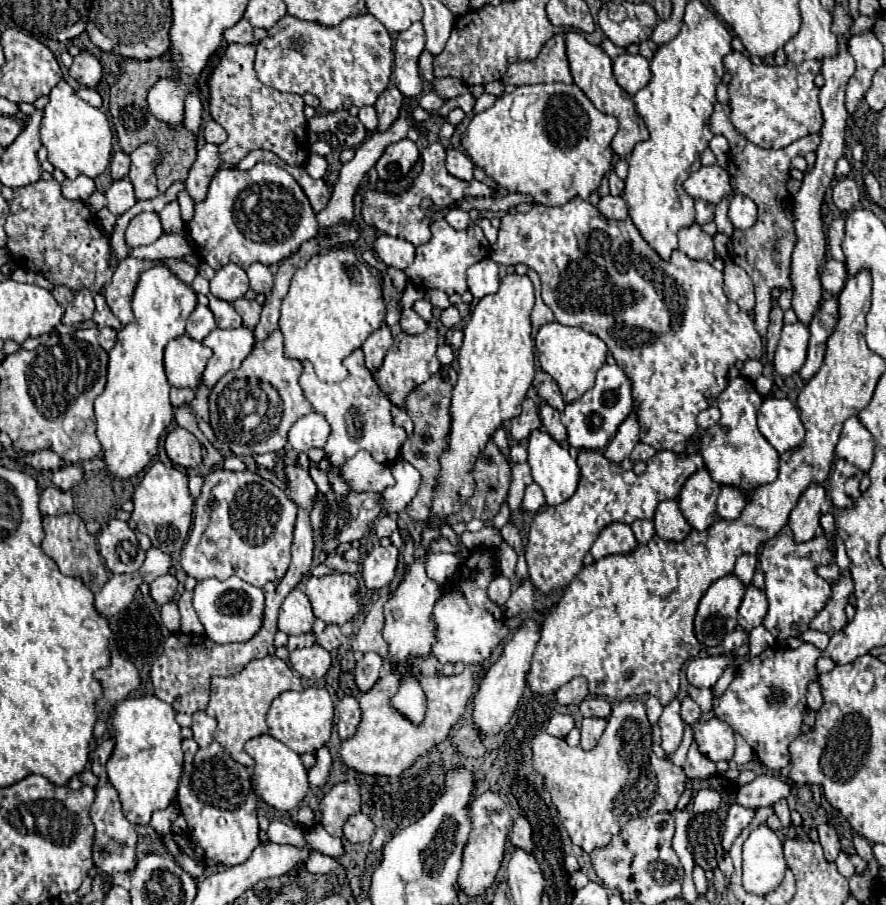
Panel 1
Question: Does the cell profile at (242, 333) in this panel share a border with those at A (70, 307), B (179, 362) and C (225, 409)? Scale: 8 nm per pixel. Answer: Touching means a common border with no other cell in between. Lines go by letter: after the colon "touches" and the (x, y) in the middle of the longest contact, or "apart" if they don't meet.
A: apart
B: touches (207, 361)
C: touches (237, 367)

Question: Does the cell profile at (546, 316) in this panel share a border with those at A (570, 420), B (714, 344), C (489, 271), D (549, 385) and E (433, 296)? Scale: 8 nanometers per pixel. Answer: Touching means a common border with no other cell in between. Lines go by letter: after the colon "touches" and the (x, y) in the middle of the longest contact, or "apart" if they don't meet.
A: apart
B: touches (541, 293)
C: apart
D: apart
E: apart

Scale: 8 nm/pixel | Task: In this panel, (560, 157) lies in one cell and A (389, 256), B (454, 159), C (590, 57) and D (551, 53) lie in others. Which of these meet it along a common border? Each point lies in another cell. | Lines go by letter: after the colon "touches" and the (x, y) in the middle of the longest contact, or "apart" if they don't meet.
A: apart
B: touches (469, 157)
C: touches (604, 113)
D: touches (552, 82)

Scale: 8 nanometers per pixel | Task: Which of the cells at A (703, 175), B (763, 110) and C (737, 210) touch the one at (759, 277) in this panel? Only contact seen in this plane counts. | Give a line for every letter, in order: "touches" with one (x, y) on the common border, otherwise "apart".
A: touches (730, 182)
B: touches (760, 145)
C: touches (756, 207)

